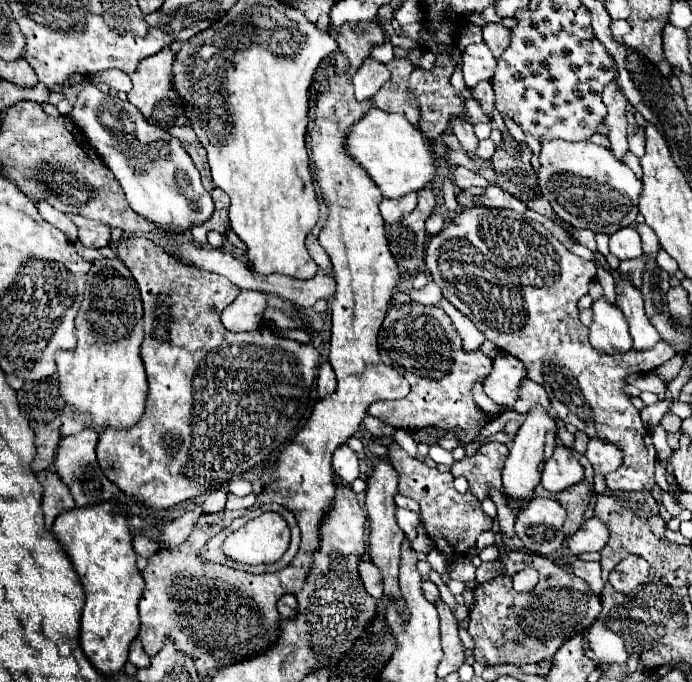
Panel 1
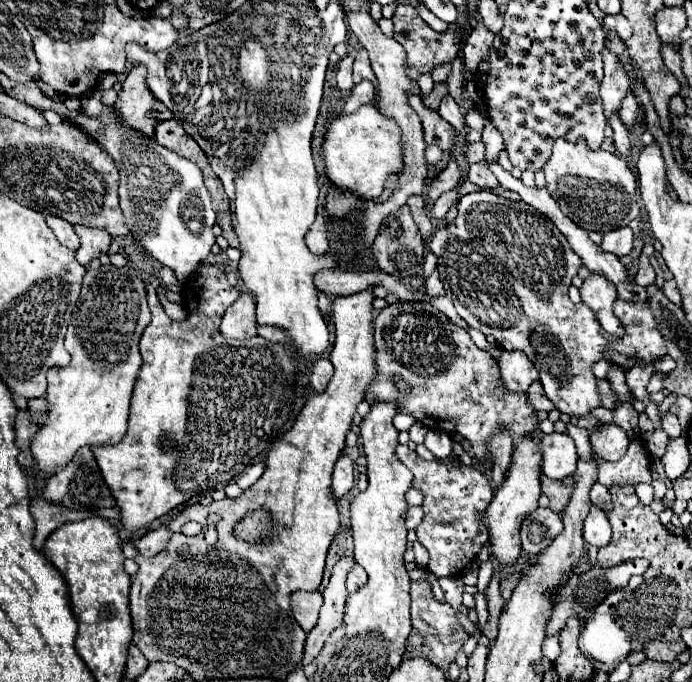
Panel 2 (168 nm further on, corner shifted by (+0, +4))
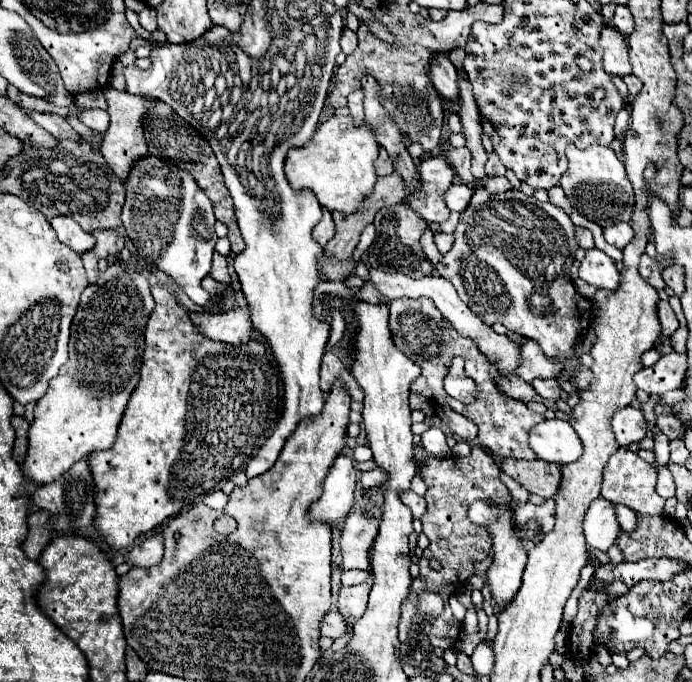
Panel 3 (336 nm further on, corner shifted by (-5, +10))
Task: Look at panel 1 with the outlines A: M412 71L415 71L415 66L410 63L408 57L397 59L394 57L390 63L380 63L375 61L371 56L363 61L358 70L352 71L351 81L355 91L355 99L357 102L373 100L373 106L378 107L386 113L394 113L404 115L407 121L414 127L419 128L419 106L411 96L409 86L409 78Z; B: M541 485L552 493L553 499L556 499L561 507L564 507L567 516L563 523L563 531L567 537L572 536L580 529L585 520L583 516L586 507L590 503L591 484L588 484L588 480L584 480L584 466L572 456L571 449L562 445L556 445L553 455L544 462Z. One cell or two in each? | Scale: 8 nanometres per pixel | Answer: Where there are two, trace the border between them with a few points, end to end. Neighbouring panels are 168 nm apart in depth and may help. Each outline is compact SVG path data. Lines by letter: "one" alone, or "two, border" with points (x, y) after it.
A: two, border (385, 65), (390, 76), (373, 95), (373, 99)
B: two, border (583, 480), (575, 482), (553, 496)

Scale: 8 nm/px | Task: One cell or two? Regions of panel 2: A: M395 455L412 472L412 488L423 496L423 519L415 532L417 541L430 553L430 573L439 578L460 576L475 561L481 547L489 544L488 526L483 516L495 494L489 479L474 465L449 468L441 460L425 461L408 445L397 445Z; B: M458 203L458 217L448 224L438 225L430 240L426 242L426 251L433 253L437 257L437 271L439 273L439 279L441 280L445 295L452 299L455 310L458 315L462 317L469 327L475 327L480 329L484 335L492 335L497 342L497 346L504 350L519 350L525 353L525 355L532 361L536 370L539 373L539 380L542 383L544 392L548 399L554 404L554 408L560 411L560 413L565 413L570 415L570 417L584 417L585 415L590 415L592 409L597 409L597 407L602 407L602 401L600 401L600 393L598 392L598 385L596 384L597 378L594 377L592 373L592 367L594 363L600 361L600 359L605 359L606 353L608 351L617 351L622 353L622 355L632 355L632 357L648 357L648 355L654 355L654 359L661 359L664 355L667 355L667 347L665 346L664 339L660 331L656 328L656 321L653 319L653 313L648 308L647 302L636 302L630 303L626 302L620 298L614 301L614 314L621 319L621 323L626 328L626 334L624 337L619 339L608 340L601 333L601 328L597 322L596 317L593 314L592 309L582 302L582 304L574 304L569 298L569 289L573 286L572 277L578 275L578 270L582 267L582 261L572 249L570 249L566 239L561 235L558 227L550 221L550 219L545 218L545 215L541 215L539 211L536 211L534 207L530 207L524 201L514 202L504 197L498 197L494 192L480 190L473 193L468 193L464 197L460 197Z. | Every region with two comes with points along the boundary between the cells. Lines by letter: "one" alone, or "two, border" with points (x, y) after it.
A: one
B: one

